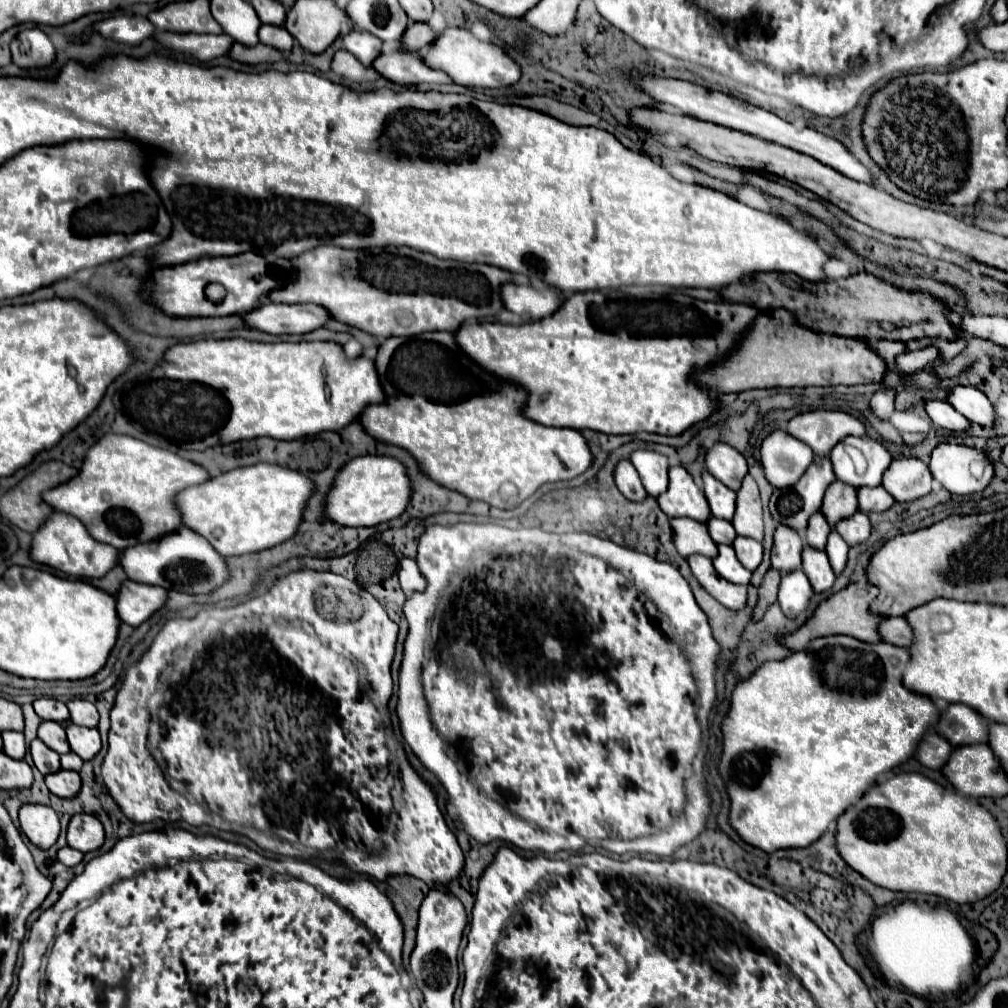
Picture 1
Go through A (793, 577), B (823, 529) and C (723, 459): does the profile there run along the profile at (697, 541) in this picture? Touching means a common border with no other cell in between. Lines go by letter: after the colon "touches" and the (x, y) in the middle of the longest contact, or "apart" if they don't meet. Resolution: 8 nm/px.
A: apart
B: apart
C: apart

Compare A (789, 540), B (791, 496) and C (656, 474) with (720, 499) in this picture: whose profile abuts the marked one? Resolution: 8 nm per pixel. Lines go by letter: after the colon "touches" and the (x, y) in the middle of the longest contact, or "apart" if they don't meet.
A: apart
B: apart
C: apart

